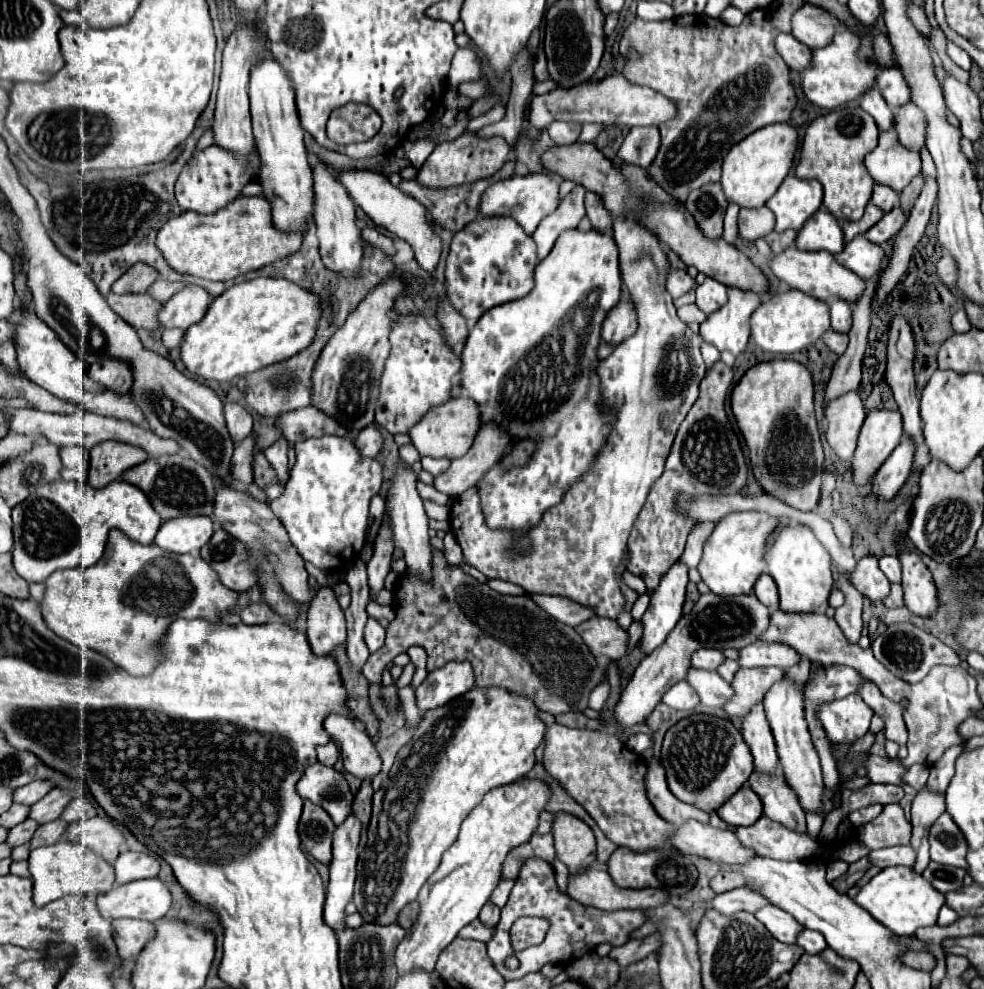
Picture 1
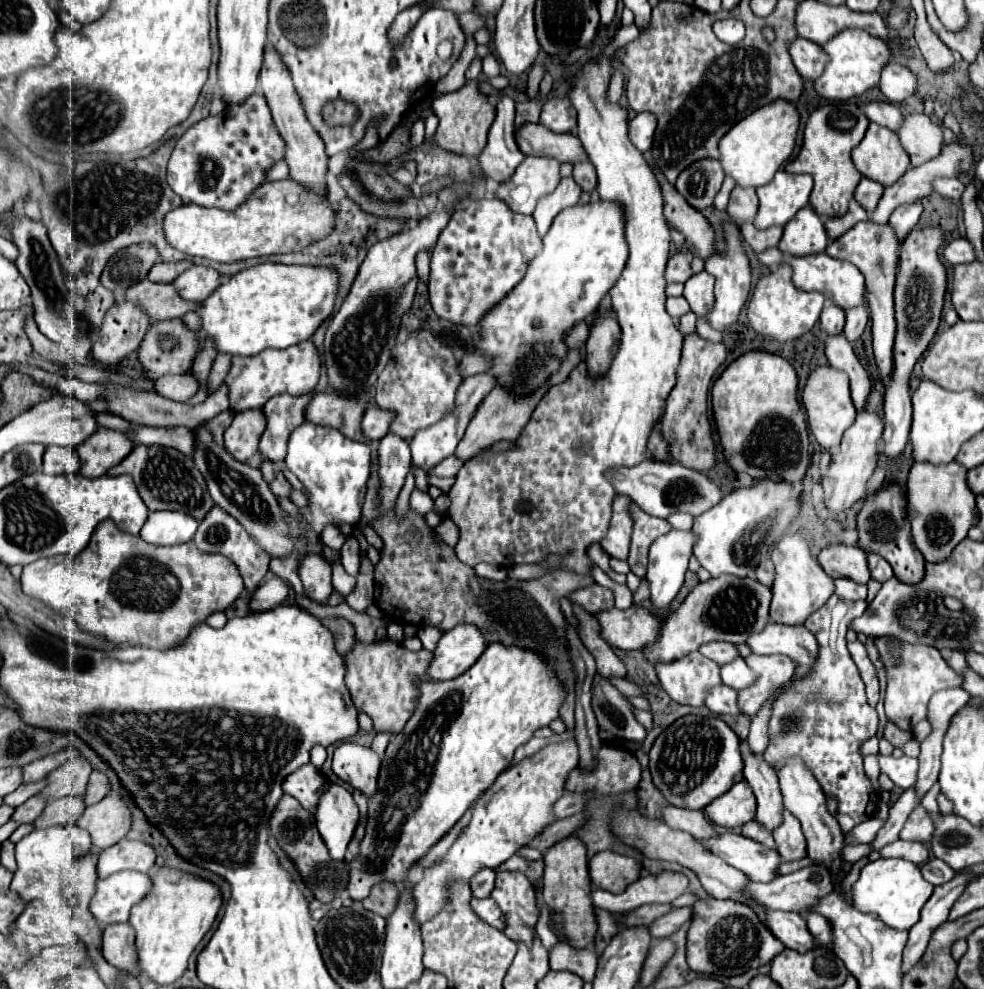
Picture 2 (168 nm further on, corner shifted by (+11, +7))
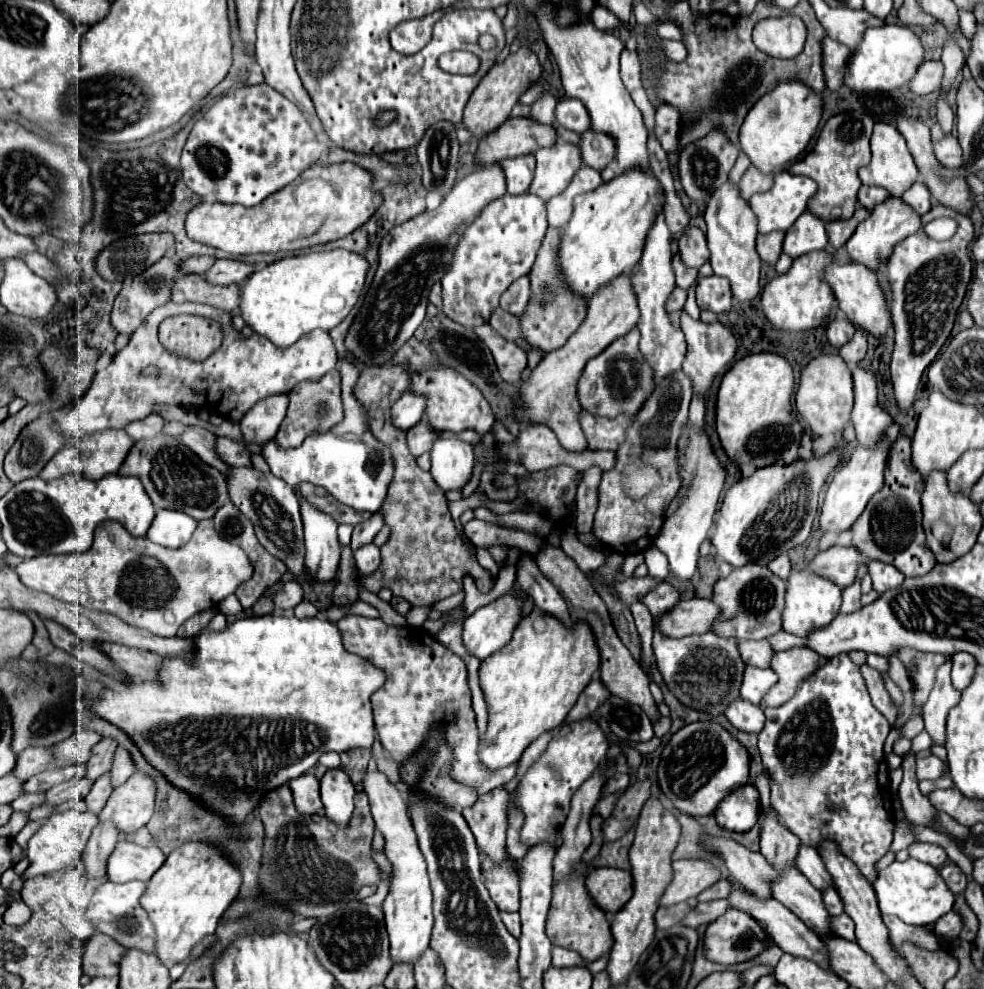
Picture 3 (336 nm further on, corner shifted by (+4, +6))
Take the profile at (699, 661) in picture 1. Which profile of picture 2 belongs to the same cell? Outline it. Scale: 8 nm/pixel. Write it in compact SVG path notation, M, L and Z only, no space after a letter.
M702 644L702 648L698 648L698 652L702 652L702 656L706 656L706 658L714 660L716 664L726 664L738 656L734 644Z

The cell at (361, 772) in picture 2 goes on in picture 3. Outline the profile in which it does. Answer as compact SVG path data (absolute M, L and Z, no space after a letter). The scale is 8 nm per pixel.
M367 771L363 779L363 787L365 793L369 795L375 829L385 839L385 857L393 867L389 893L383 901L385 925L391 939L391 957L395 963L415 963L417 957L429 947L431 927L433 927L431 887L429 887L425 857L419 851L417 835L413 833L413 825L407 815L407 803L403 801L399 789L393 783L389 783L389 779L381 771L377 773Z

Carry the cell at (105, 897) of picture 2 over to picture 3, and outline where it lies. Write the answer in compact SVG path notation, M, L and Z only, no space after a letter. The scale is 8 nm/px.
M105 881L95 889L91 897L91 903L87 907L87 919L93 923L93 927L99 933L113 937L125 949L141 949L147 953L155 953L157 935L155 935L153 923L149 921L145 909L139 903L143 893L145 893L145 883L141 881L127 881L127 883Z

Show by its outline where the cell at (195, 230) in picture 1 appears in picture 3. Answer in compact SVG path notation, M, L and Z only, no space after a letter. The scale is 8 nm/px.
M355 163L313 165L299 179L269 195L261 205L241 207L225 203L201 203L187 215L187 233L191 239L219 247L231 255L297 251L323 245L353 233L365 225L381 205L379 191L373 189L373 177Z

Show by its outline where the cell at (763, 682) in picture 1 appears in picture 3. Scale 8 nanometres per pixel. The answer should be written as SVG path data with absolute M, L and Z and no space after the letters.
M795 647L783 653L775 653L773 657L773 671L779 675L777 685L765 695L763 707L777 707L783 705L793 697L797 691L797 685L809 677L809 673L815 673L825 665L825 657L813 653L809 647Z

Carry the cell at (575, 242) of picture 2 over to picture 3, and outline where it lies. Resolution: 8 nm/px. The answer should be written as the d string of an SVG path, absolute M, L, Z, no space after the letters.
M629 169L629 173L617 175L595 191L579 195L559 247L559 263L569 289L589 301L599 287L633 269L641 259L645 233L661 211L663 187L655 175L641 173L641 169Z

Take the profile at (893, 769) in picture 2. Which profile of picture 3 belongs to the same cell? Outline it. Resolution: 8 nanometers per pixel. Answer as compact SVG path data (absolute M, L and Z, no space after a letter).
M927 755L923 759L917 759L917 779L939 779L947 771L945 761L941 761L935 755Z

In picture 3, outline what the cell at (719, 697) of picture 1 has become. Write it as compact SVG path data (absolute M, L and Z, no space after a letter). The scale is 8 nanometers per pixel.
M743 699L733 701L733 705L729 705L729 709L725 711L725 717L729 719L729 723L735 729L739 729L743 733L755 733L755 735L759 735L759 731L765 725L763 709L751 705L749 701L743 701Z

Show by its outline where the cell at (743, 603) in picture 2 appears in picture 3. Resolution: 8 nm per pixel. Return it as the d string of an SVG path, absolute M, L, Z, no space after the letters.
M745 565L733 569L729 577L715 583L713 601L721 607L721 617L713 625L713 631L723 637L737 639L765 639L781 629L781 613L785 609L785 581L761 565Z

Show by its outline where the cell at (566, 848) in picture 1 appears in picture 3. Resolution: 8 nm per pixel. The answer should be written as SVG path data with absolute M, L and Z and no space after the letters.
M579 865L571 877L565 877L565 881L553 885L553 901L547 917L547 937L551 939L553 945L579 953L581 959L589 965L611 949L613 935L605 913L597 909L597 905L589 899L589 893L585 889L585 879L581 875L583 869L585 867Z

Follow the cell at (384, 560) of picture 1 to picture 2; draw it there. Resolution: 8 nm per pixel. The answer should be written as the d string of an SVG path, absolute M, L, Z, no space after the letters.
M386 434L380 440L378 446L378 478L380 478L380 490L378 490L378 512L386 514L394 508L394 502L404 486L406 474L410 472L410 448L408 442L400 436Z

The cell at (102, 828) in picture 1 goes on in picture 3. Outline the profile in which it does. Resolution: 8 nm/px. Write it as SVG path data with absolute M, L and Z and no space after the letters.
M135 771L123 785L113 789L99 817L113 821L119 831L131 833L147 825L153 811L155 811L155 781L147 773Z

